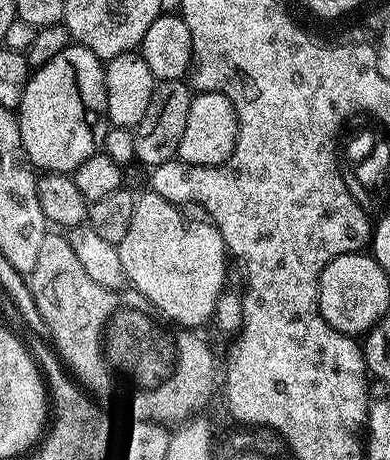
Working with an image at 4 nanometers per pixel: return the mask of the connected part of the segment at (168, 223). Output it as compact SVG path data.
M152 192L135 197L135 212L127 236L117 247L128 285L138 290L162 319L181 328L201 328L217 313L217 301L226 293L223 236L208 220L188 218L180 205Z

